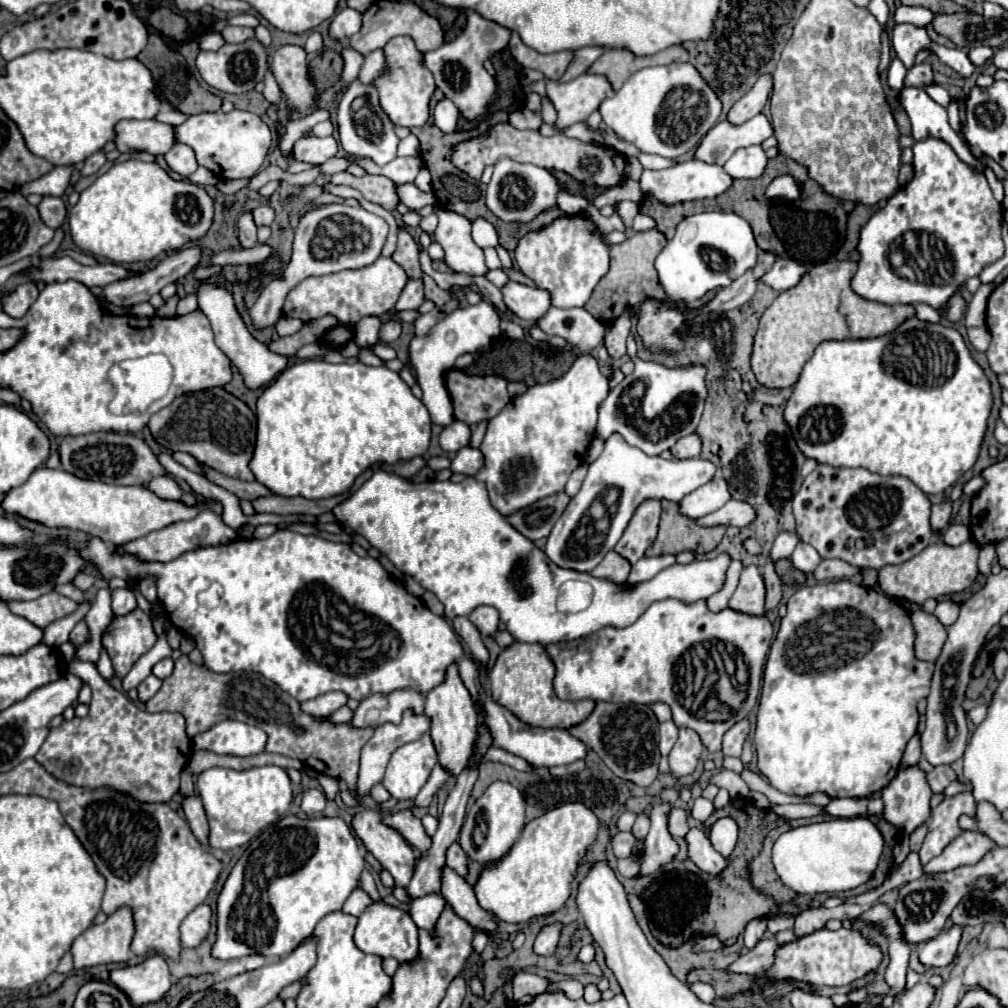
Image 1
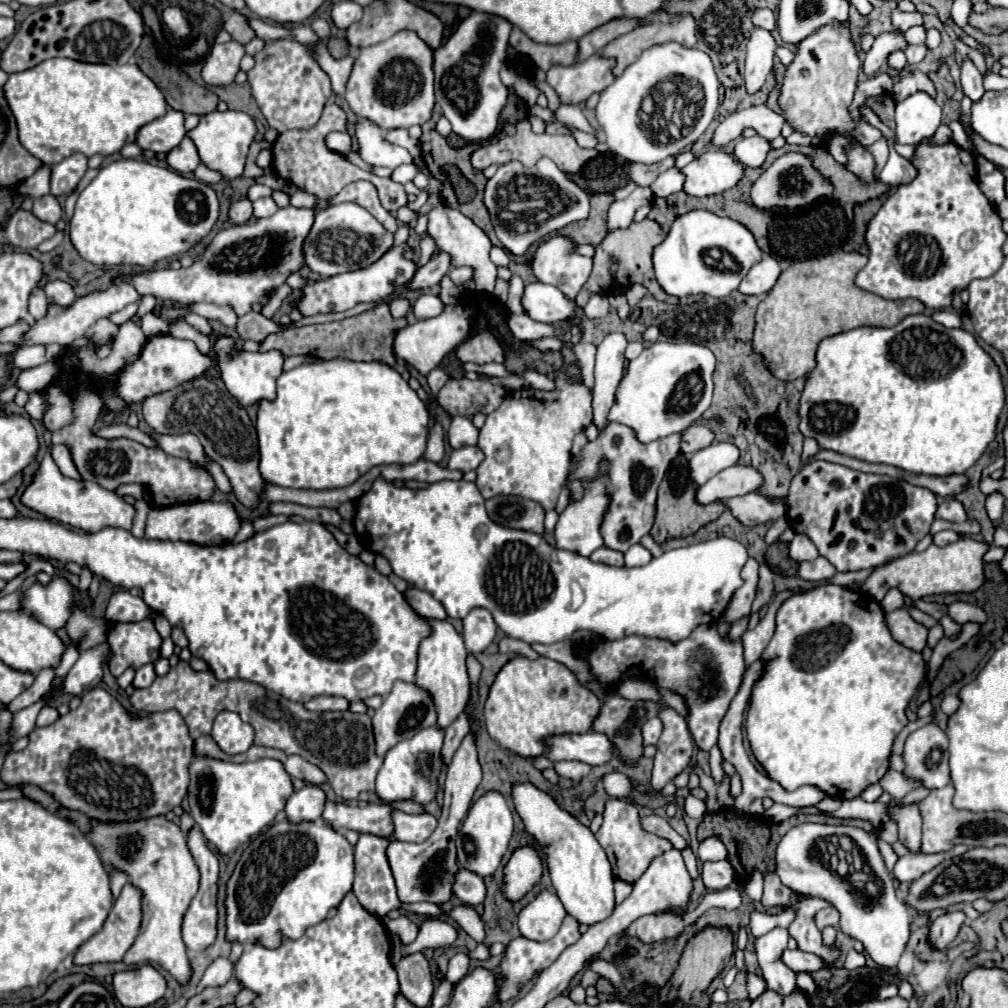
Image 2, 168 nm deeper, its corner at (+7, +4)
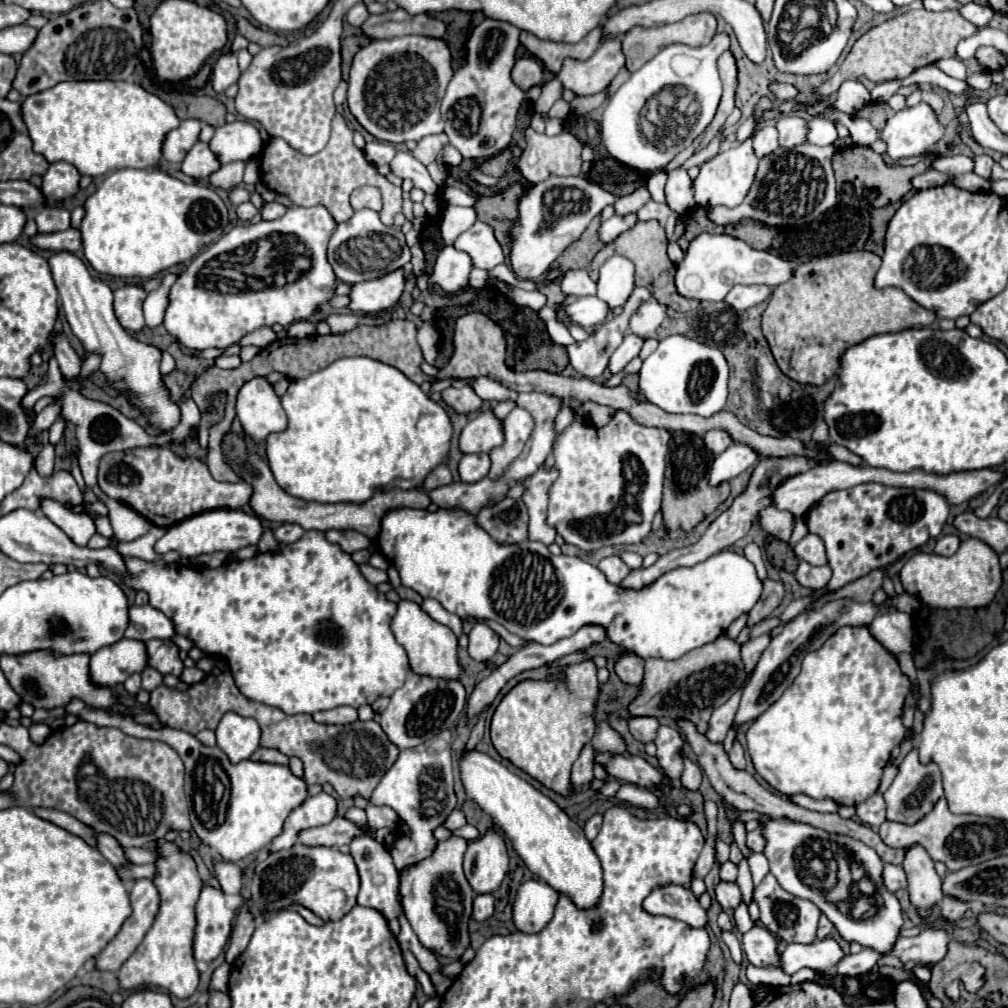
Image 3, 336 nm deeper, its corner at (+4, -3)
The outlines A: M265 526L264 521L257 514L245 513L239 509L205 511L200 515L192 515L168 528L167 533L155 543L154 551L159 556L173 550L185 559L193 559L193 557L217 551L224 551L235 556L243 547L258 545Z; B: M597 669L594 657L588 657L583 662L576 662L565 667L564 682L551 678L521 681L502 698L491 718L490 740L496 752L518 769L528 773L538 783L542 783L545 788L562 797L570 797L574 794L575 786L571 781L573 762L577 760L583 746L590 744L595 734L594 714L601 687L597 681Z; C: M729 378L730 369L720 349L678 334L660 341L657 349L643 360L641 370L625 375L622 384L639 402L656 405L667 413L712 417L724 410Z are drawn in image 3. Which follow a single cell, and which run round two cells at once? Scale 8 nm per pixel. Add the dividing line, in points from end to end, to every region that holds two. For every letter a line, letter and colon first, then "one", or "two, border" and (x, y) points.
A: one
B: one
C: two, border (638, 373), (639, 389), (649, 402)

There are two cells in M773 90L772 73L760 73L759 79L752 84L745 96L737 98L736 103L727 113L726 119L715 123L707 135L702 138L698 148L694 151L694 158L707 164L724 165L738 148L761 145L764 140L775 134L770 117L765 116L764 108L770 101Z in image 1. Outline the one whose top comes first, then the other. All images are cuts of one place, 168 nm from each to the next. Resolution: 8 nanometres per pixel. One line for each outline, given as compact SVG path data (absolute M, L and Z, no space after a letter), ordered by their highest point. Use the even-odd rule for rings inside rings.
M760 73L759 79L752 84L745 96L737 98L736 103L727 113L727 121L741 124L749 120L756 113L762 113L770 101L773 90L772 73Z
M756 113L741 124L725 119L715 123L694 151L694 158L707 164L724 165L738 148L761 145L775 134L770 117Z

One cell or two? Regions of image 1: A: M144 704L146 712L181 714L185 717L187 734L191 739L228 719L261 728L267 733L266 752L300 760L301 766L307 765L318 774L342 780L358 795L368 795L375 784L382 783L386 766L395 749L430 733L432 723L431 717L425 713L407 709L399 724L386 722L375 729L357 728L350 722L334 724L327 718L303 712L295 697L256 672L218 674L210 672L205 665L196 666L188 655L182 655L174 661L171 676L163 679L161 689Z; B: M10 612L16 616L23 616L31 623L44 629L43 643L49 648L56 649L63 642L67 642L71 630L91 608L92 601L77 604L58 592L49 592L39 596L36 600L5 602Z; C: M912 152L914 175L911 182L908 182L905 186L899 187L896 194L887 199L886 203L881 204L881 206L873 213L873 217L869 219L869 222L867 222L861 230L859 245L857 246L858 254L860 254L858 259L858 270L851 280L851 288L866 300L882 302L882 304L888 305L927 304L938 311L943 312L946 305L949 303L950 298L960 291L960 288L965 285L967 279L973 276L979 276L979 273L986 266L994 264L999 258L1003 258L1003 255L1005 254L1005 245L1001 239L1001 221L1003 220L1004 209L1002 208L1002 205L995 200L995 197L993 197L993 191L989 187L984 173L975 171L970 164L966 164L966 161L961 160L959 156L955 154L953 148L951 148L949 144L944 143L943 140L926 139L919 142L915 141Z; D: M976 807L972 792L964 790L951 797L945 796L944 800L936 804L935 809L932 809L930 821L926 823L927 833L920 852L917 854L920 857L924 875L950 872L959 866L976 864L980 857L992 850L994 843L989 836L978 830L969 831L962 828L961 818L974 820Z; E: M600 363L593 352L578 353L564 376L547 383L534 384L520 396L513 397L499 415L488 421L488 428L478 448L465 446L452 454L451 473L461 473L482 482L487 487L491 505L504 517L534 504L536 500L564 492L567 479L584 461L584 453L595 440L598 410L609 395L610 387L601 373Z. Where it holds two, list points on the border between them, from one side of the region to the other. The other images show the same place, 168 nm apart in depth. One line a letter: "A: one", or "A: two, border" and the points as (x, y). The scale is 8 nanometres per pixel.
A: two, border (374, 729), (359, 755), (356, 790)
B: two, border (78, 604), (73, 611), (51, 621), (43, 628)
C: one
D: two, border (964, 829), (961, 834), (953, 839), (937, 855), (922, 865)
E: two, border (478, 448), (483, 456), (483, 464), (474, 476)

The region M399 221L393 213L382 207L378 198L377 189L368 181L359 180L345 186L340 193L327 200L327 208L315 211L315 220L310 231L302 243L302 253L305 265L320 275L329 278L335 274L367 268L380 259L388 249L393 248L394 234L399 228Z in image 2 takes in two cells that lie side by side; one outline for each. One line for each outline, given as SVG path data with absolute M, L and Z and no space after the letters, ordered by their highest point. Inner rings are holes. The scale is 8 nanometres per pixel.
M359 180L345 186L340 193L330 197L327 200L327 205L336 205L340 203L350 202L359 204L360 207L370 212L380 224L388 229L388 232L395 234L399 228L399 221L393 213L387 212L382 207L382 203L378 198L377 189L368 181Z
M350 202L327 205L315 211L315 220L302 243L305 265L320 275L329 278L335 274L367 268L393 248L394 235L385 229L359 204Z

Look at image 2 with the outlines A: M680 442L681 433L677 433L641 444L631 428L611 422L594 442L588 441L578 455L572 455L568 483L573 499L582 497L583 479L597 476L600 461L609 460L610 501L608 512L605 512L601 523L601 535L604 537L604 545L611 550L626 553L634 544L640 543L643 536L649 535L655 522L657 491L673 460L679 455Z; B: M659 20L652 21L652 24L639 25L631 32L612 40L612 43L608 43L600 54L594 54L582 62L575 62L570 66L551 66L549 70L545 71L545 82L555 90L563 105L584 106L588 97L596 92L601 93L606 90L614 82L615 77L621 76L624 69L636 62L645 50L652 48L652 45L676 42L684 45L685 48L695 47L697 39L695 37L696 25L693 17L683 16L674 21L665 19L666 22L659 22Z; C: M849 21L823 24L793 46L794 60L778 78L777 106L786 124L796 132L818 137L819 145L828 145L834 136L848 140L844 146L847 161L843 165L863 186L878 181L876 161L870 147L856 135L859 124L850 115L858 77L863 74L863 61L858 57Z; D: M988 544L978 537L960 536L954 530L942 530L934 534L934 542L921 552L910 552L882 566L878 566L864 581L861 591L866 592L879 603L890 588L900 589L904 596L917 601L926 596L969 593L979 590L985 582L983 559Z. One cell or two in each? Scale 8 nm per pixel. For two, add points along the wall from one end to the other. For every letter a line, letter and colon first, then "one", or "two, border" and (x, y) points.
A: one
B: two, border (599, 54), (604, 57), (610, 57), (614, 61), (612, 73), (615, 76)
C: one
D: two, border (962, 536), (942, 546), (932, 543)

